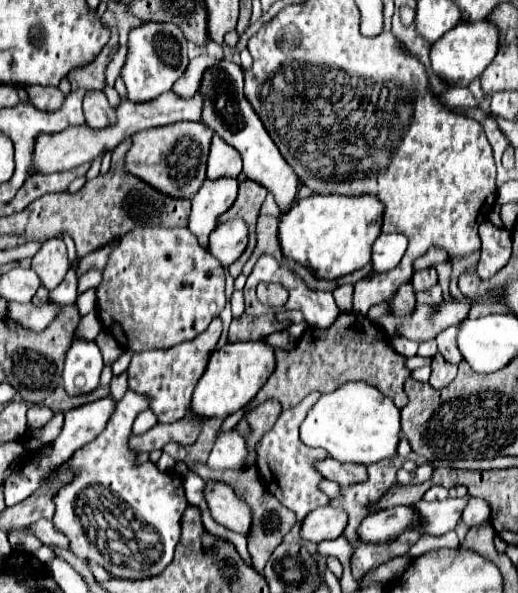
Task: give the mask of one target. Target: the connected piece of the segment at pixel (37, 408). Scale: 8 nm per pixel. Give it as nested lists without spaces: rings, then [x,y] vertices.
[[[31,405],[29,411],[27,411],[29,429],[39,429],[39,427],[43,427],[51,417],[53,417],[53,411],[51,411],[51,409],[41,407],[41,405]]]

